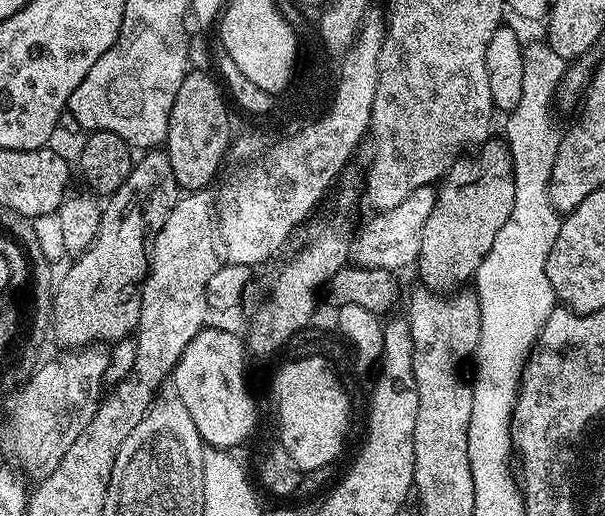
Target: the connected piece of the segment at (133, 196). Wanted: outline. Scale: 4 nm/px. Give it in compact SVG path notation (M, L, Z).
M150 149L141 160L135 162L128 181L120 185L114 194L105 200L101 208L99 232L95 239L77 256L78 259L66 272L62 279L57 280L52 291L52 339L59 343L62 349L77 349L89 347L95 341L117 341L129 336L137 328L140 317L140 301L142 300L142 284L150 271L150 245L156 233L164 225L168 213L180 198L180 188L176 181L176 173L172 173L172 161L165 150Z

